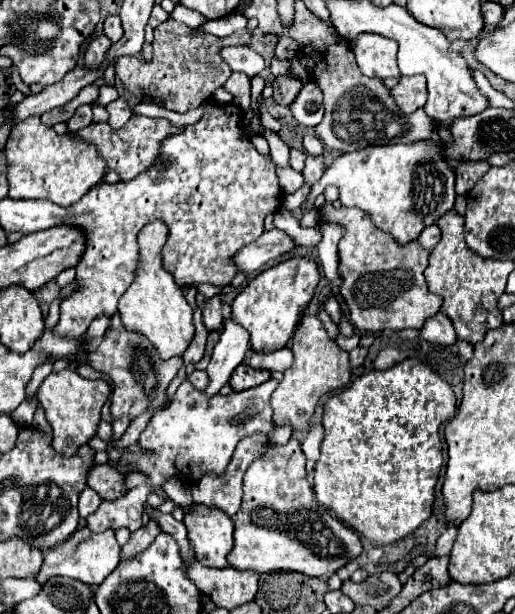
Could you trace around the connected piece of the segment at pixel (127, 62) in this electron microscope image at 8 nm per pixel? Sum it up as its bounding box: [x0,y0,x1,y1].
[116,18,252,112]

